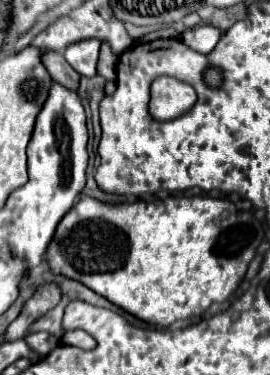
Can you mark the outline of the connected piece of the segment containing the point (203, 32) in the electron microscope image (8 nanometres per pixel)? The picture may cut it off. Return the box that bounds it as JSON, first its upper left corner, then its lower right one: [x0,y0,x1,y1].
[181,26,221,54]

